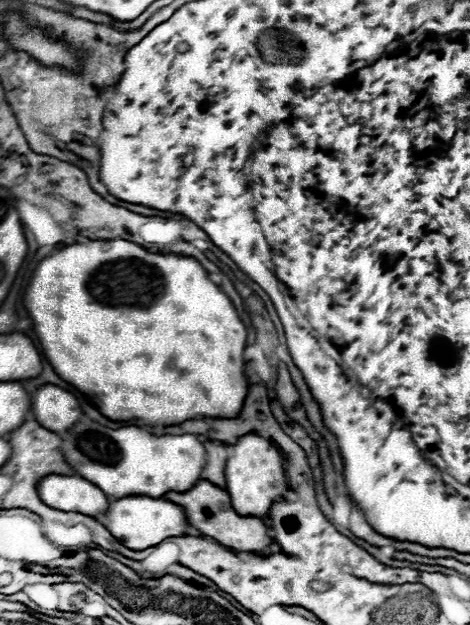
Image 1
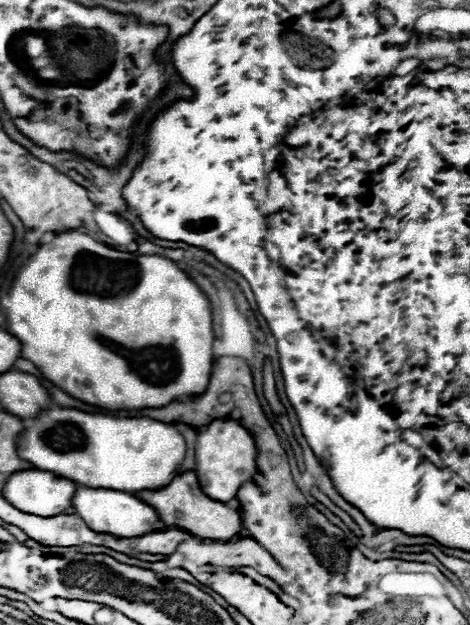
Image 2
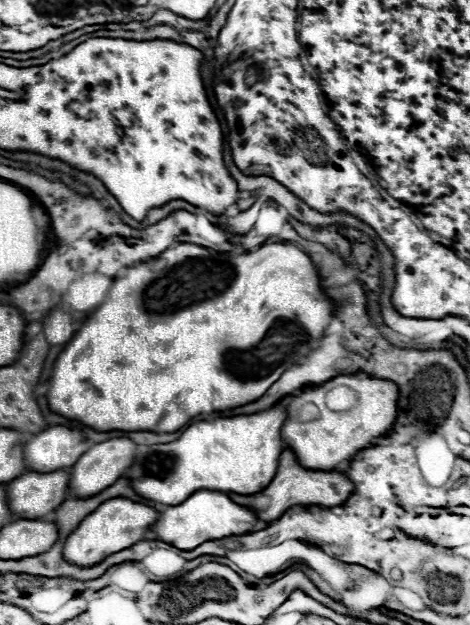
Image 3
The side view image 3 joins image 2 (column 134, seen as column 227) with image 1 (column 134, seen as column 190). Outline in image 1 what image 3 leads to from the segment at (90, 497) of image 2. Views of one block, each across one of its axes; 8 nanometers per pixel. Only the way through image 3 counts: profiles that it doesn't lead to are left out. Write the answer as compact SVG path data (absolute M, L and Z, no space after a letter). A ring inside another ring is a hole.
M124 496L118 500L108 500L108 510L102 516L96 516L116 540L122 540L132 550L144 550L150 546L160 544L164 538L170 536L182 536L188 528L184 510L168 502L164 498L148 498L148 496Z

